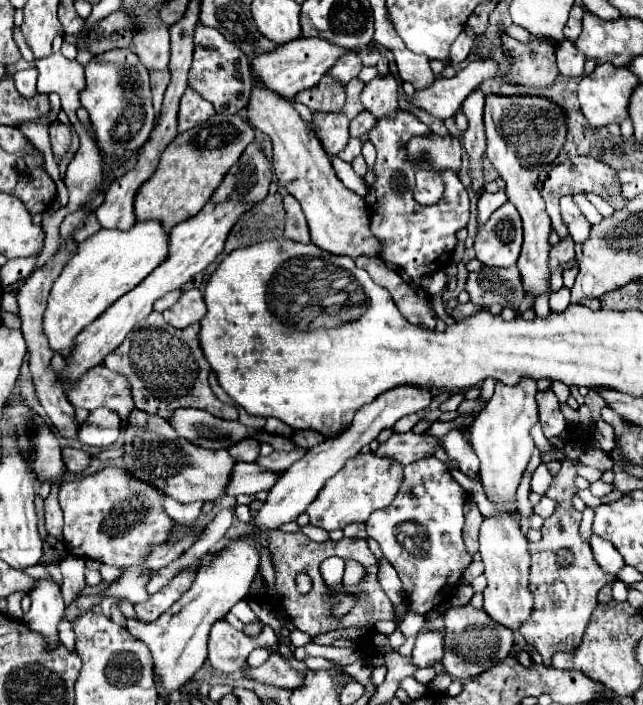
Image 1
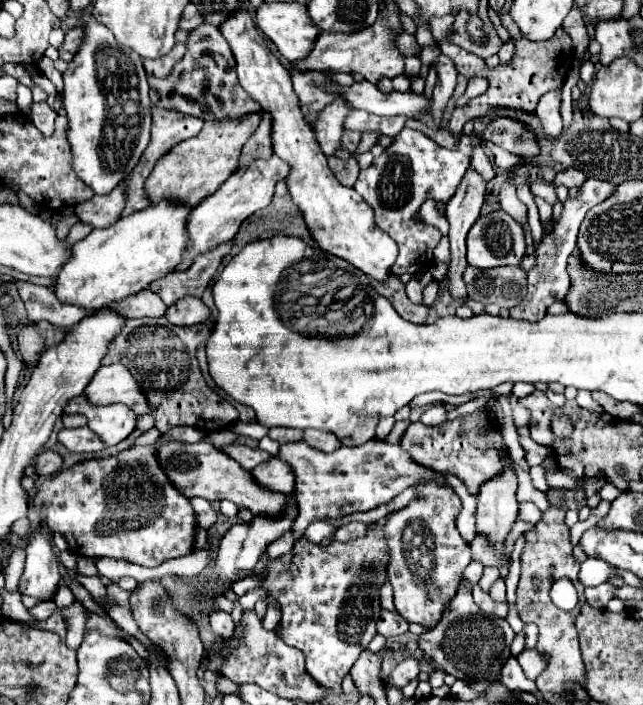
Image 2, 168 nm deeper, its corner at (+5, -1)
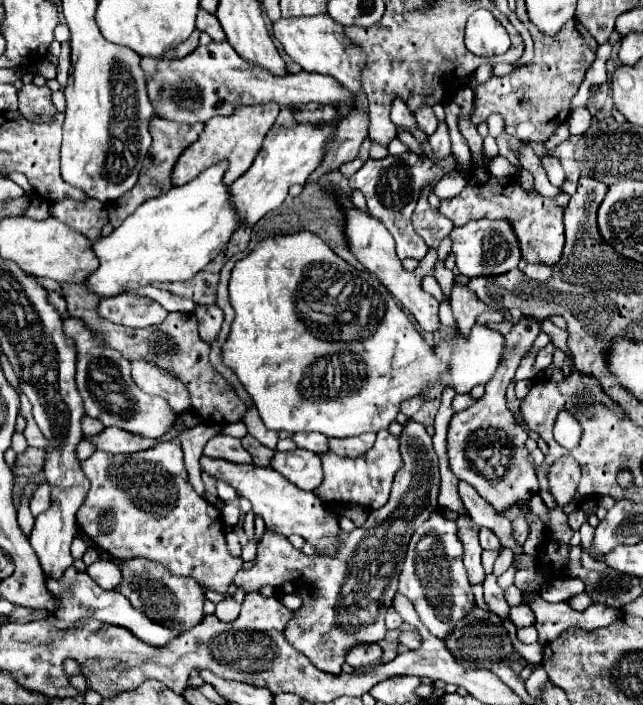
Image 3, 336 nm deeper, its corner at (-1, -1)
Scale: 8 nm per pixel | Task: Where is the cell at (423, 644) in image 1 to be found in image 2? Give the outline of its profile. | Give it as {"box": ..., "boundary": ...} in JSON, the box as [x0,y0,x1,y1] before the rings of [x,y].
{"box":[386,657,420,689],"boundary":[[[406,657],[404,661],[398,663],[398,667],[394,669],[394,673],[386,679],[388,685],[402,689],[404,685],[408,685],[412,679],[416,679],[420,673],[420,661],[414,657]]]}

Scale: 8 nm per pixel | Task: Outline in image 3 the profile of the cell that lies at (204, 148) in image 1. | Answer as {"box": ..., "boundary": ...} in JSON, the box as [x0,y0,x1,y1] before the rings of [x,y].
{"box":[172,105,280,185],"boundary":[[[248,105],[244,109],[236,109],[232,117],[214,117],[206,123],[200,137],[180,155],[174,171],[172,171],[172,183],[174,185],[186,185],[192,181],[198,173],[206,171],[208,167],[216,165],[218,161],[228,161],[230,167],[224,175],[224,183],[232,185],[242,173],[246,173],[256,157],[256,153],[262,147],[262,141],[270,127],[276,123],[276,117],[280,113],[280,105]]]}

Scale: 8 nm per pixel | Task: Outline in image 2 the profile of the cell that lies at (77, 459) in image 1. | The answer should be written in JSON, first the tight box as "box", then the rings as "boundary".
{"box":[36,451,64,477],"boundary":[[[42,451],[38,457],[36,457],[36,473],[42,475],[42,477],[50,477],[54,475],[56,471],[60,471],[64,465],[64,459],[56,453],[56,451]]]}

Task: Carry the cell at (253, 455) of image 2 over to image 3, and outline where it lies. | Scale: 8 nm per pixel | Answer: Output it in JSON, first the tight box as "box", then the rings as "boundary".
{"box":[204,435,252,463],"boundary":[[[218,435],[212,437],[204,445],[204,455],[212,459],[226,459],[232,463],[252,463],[252,457],[246,449],[242,449],[240,439],[234,439],[230,435]]]}

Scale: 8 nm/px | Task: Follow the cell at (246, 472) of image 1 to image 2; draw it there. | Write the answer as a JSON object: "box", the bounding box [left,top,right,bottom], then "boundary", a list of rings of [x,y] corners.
{"box":[250,457,294,493],"boundary":[[[278,457],[254,467],[250,473],[254,481],[258,481],[258,485],[266,485],[266,489],[278,489],[278,493],[294,491],[294,471]]]}

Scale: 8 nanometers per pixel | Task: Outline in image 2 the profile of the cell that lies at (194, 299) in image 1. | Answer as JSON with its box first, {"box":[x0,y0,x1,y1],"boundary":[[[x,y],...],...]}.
{"box":[164,297,210,325],"boundary":[[[182,297],[182,301],[176,301],[174,305],[170,305],[164,313],[164,317],[174,323],[174,325],[196,325],[196,323],[204,323],[210,315],[210,309],[202,303],[202,299],[198,297]]]}

